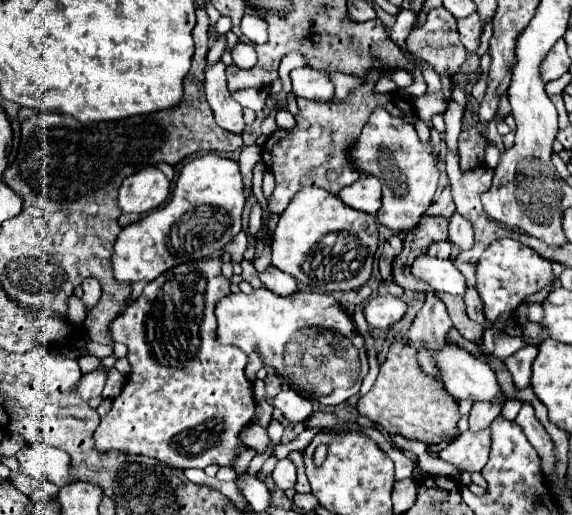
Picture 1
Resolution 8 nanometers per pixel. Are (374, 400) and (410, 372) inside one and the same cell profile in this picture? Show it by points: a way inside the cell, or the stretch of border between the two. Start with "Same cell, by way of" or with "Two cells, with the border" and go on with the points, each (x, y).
Same cell, by way of (390, 389)

